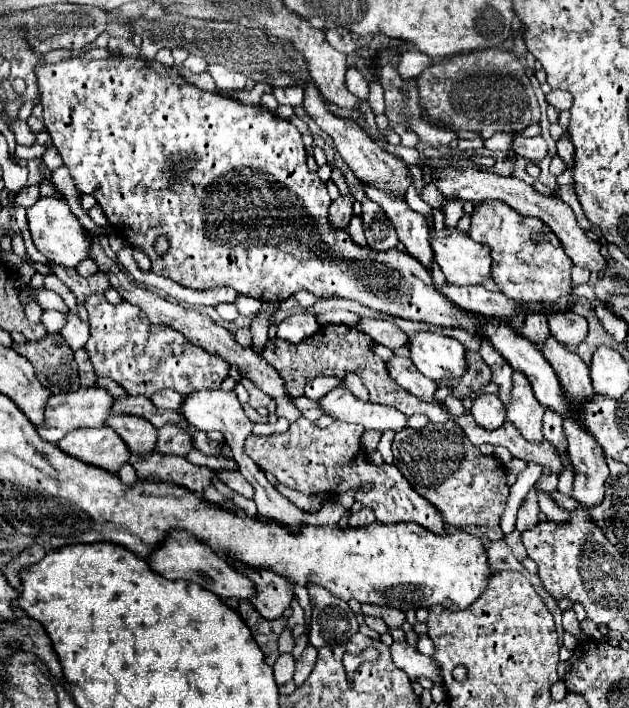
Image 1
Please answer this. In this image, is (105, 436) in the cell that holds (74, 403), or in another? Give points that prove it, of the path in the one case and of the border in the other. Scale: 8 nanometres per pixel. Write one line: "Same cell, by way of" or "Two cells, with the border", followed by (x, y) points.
Two cells, with the border (57, 444), (57, 442), (60, 441), (60, 439), (63, 439), (66, 435), (69, 435), (72, 431), (81, 428), (100, 428), (105, 426)

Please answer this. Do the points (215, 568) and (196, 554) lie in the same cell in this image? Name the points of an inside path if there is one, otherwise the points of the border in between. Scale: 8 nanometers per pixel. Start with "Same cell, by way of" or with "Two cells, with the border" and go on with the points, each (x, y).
Same cell, by way of (206, 563)

